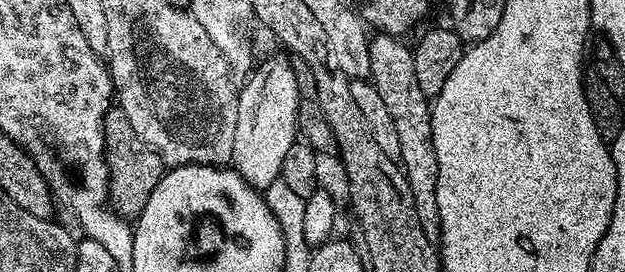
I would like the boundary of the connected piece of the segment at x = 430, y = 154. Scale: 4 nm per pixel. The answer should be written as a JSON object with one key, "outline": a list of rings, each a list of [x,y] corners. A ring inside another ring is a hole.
{"outline":[[[375,34],[369,40],[369,77],[377,94],[381,94],[381,102],[389,109],[389,118],[393,118],[393,126],[397,130],[397,138],[401,145],[401,165],[405,178],[409,182],[409,190],[413,190],[413,207],[417,210],[417,222],[421,222],[421,230],[425,230],[425,238],[438,245],[441,238],[441,214],[437,214],[437,150],[433,150],[433,126],[431,125],[431,104],[425,94],[421,94],[421,85],[417,82],[417,74],[413,70],[414,51],[403,45],[398,36]]]}

